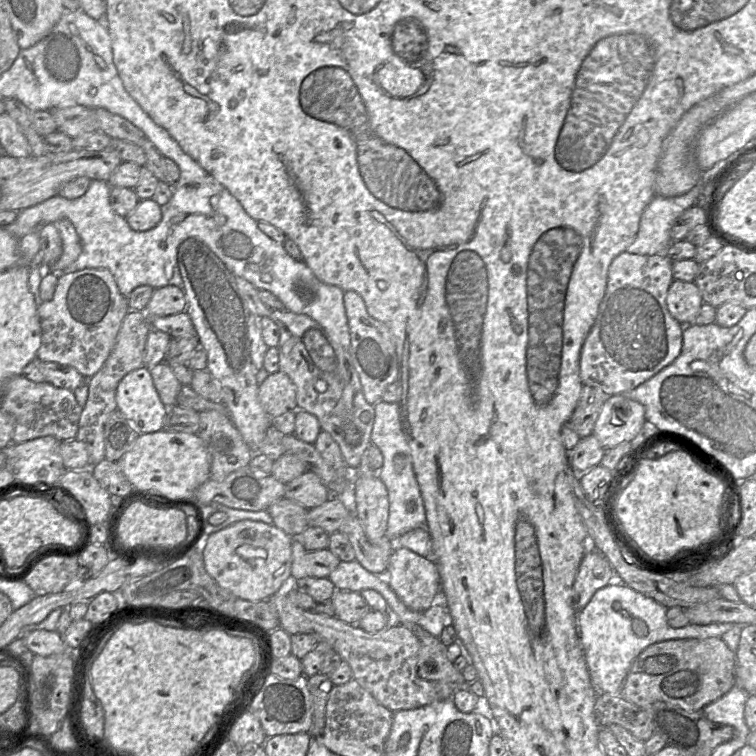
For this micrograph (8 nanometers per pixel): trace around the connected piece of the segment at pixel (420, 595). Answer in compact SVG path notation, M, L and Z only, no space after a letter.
M405 547L393 551L385 577L397 597L414 611L427 610L440 585L436 563Z

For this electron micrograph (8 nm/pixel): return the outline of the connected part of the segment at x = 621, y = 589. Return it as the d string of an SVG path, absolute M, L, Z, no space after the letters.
M613 581L599 589L578 613L580 637L591 680L601 693L622 696L624 680L635 658L648 646L678 639L722 637L734 623L689 624L672 628L667 623L667 608L627 585Z

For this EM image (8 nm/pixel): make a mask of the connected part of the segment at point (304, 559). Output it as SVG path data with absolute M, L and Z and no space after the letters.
M293 537L291 580L305 577L325 578L338 566L340 559L328 548L308 550L299 537Z

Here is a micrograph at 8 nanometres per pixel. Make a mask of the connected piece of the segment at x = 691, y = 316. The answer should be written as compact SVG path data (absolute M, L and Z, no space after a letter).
M673 280L666 304L671 315L682 325L691 325L698 314L703 299L695 282Z

